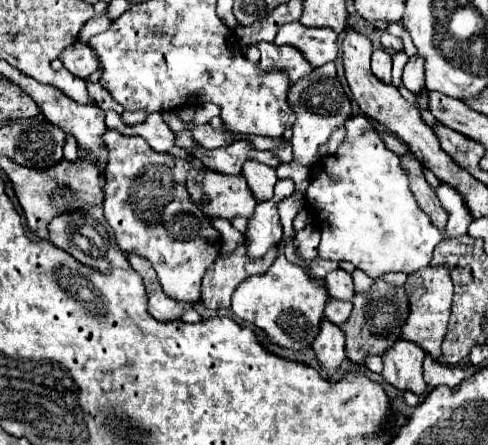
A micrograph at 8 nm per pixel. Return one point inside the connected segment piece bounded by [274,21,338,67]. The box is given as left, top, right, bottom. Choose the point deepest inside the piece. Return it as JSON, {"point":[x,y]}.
{"point":[319,46]}

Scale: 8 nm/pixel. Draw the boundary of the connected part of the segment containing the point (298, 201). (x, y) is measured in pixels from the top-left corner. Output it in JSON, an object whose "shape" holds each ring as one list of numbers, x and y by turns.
{"shape":[[292,193,292,197,286,197,278,203,280,223,284,227,284,239,278,243,278,257,266,273,254,275,242,281,242,285,238,285,232,297,232,311,240,319,264,329,270,335,272,343,294,349,294,351,304,351,314,341,314,337,320,331,320,319,324,313,324,305,328,301,326,289,316,287,310,281,310,277,304,273,304,269,286,261,286,255,284,255,286,243,290,243,296,233,292,227,292,221,304,205,306,203,300,193]]}

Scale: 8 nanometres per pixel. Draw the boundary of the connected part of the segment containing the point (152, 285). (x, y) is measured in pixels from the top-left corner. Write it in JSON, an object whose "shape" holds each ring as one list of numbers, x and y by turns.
{"shape":[[128,255,128,261,132,265,132,269,136,269,146,285,146,293,150,299,150,313,154,319,168,323,168,321,178,321,182,319,184,313,184,305,180,301,174,301,170,297,166,297,166,293,162,291,162,285,158,285,154,267,150,265,150,261,146,261,140,255]]}

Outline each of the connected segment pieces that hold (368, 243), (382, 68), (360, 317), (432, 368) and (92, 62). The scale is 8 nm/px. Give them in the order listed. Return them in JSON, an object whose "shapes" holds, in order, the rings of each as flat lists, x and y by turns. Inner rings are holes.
{"shapes":[[[352,115,346,119,344,129,346,129,346,139,340,143,334,155,326,155,322,159,322,165,310,177,310,185,306,193,308,209,314,215,314,225,320,229,322,235,318,247,318,255,322,259,338,261,338,263,350,261,358,269,368,273,372,279,388,271,414,273,430,265,432,251,440,241,466,235,468,225,472,223,472,213,466,209,464,197,458,191,454,191,454,185,444,185,444,181,438,181,436,197,448,215,446,227,438,229,430,221,430,217,420,209,414,193,410,191,408,171,402,167,400,155,386,147,384,137,378,129,374,129,374,123,366,115]],[[374,51,372,53,372,73,386,83,392,83,390,73,392,73,392,57,386,51]],[[376,281,368,291,356,293,352,303,354,303,352,315,340,327,346,333,348,359,356,361,358,365,364,365,364,357,368,353,382,355,402,335,402,325,408,317,408,299,402,287,388,285,384,281]],[[426,355,426,359,424,359,424,381,430,389,438,387,438,385,454,387,454,385,462,383,470,373,472,373,472,369,450,367,450,365,442,363,440,359,432,359,430,355]],[[76,41,68,49,64,49,62,55,60,55,60,61,64,63,64,67,72,75,82,77,82,79,84,77,90,77,98,69,98,61,96,61,94,51,88,45,80,43,80,41]]]}

